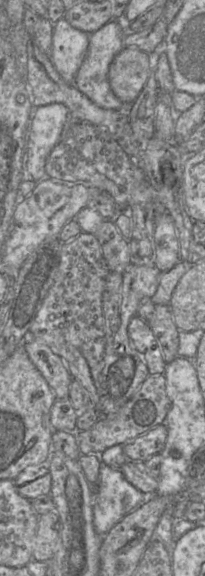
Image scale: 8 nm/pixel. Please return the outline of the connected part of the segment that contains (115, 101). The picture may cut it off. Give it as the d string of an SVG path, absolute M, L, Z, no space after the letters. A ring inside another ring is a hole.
M113 19L89 35L88 51L74 80L74 85L95 104L121 112L129 112L132 104L123 103L114 94L109 84L108 74L113 59L124 47L123 37L130 23L125 19Z

